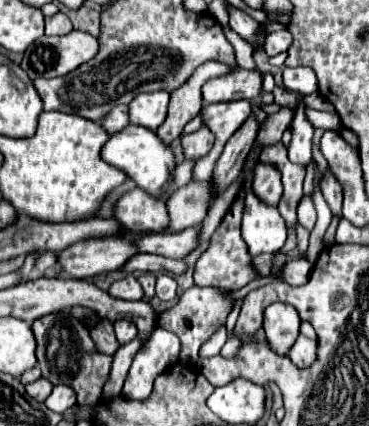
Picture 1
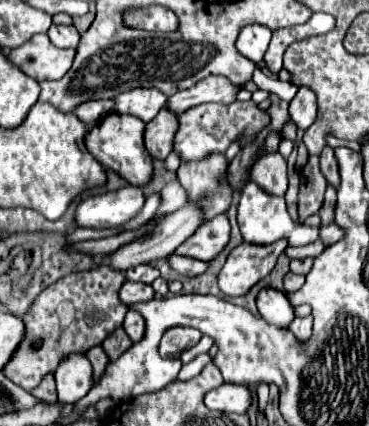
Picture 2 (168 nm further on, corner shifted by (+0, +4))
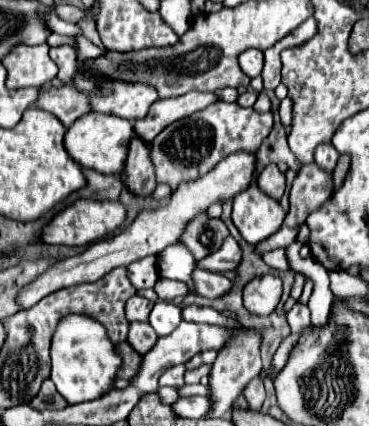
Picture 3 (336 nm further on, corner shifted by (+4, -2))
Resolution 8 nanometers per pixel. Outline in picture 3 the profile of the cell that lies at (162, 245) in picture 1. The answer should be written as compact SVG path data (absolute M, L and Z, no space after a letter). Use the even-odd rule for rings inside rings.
M226 237L226 241L222 243L222 247L216 253L212 253L212 255L204 257L202 261L198 261L198 267L222 273L222 271L234 271L234 269L238 269L240 261L242 261L242 249L240 249L240 245L232 237Z

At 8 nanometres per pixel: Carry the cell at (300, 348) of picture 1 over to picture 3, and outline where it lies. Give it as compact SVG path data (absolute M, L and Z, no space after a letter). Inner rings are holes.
M296 303L286 317L288 317L288 323L290 323L292 333L298 333L300 329L304 329L304 327L310 325L310 309L308 309L308 305Z

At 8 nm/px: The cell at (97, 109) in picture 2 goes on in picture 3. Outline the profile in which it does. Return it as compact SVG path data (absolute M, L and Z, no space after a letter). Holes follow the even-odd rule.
M50 83L40 87L36 107L56 115L64 127L70 127L78 117L90 111L88 97L76 91L72 85L50 87Z

